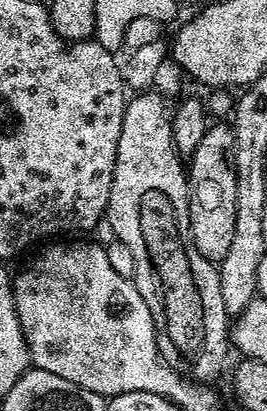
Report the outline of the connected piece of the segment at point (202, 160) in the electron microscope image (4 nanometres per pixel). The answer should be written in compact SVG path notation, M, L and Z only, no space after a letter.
M217 122L209 126L199 142L198 149L187 164L189 178L189 237L193 240L195 250L203 254L203 258L219 262L227 254L231 246L231 237L235 234L235 186L237 171L233 168L233 151L235 138L232 127L225 122Z

